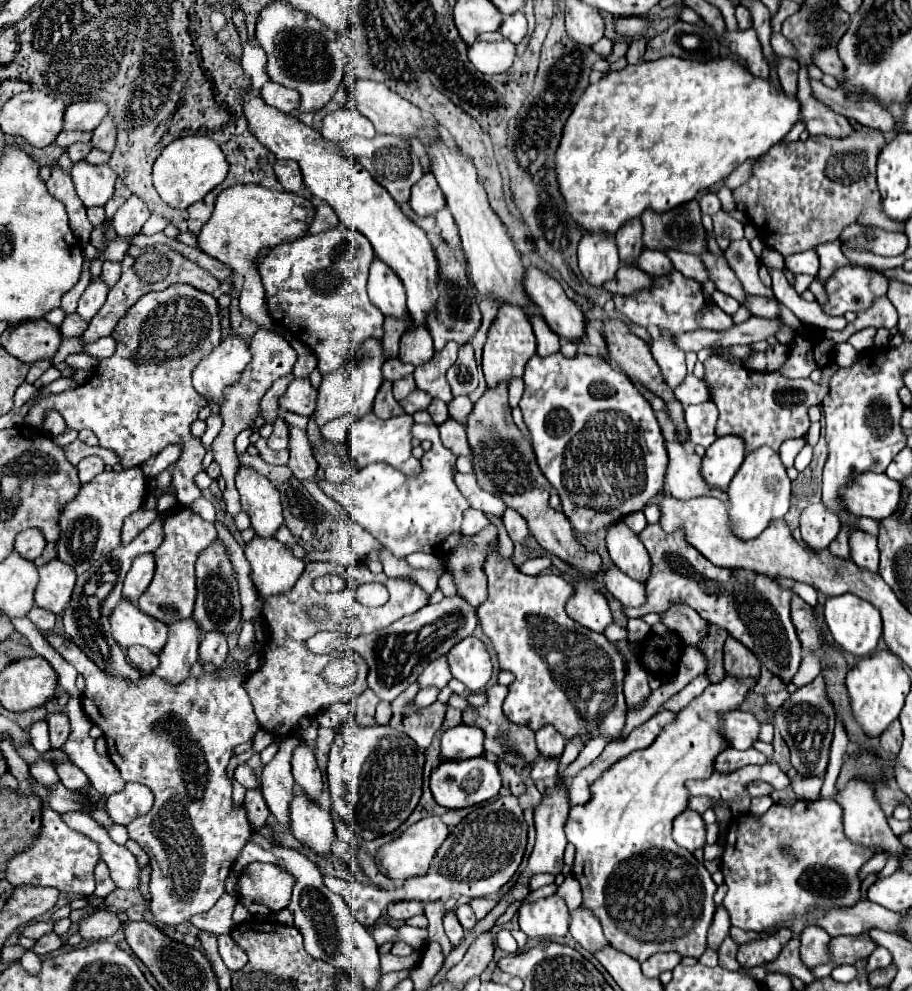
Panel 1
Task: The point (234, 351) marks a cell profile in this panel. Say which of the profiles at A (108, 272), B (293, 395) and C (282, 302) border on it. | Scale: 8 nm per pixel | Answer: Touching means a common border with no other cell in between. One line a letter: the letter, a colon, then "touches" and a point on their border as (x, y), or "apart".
A: apart
B: apart
C: apart

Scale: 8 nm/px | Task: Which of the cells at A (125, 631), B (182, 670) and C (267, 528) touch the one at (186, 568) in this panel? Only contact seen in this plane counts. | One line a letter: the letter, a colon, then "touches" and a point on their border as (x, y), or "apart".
A: touches (151, 616)
B: touches (179, 620)
C: apart

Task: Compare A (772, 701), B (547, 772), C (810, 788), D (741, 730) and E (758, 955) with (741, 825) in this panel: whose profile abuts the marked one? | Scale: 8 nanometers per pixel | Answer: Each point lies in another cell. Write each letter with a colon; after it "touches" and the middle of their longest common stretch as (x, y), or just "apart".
A: apart
B: apart
C: touches (809, 800)
D: apart
E: touches (789, 928)

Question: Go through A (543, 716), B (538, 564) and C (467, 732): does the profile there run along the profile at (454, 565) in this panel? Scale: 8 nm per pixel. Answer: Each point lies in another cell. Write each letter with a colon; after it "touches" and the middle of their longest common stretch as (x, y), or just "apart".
A: touches (486, 583)
B: apart
C: apart

